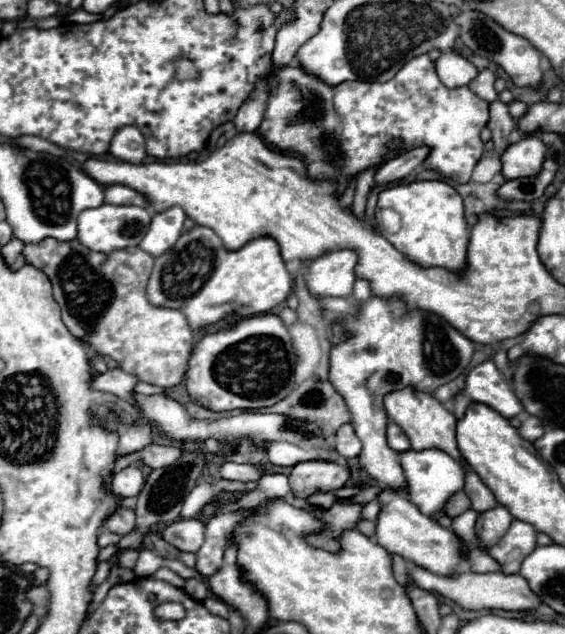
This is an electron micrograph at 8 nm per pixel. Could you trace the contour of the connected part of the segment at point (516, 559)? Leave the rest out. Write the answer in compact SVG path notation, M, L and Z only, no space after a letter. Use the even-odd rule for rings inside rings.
M515 519L501 541L495 547L489 547L489 555L503 565L503 573L517 573L521 561L537 547L535 537L537 531L533 525Z

